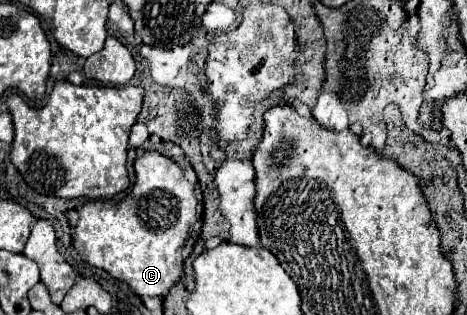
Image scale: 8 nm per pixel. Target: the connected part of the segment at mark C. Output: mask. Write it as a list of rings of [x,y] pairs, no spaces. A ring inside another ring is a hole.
[[[148,151],[134,163],[136,183],[132,191],[120,201],[88,201],[80,209],[80,221],[74,227],[74,249],[90,265],[108,271],[112,277],[130,285],[130,289],[140,297],[166,297],[168,291],[184,277],[182,247],[188,239],[190,225],[196,221],[198,199],[194,195],[194,185],[184,179],[184,171],[168,157]]]

